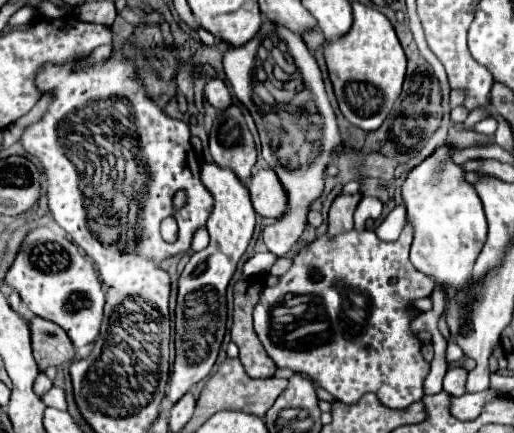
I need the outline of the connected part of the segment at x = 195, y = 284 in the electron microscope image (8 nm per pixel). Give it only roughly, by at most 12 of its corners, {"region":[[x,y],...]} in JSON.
{"region":[[203,164],[209,246],[179,276],[175,404],[213,368],[225,290],[255,228],[231,168]]}

